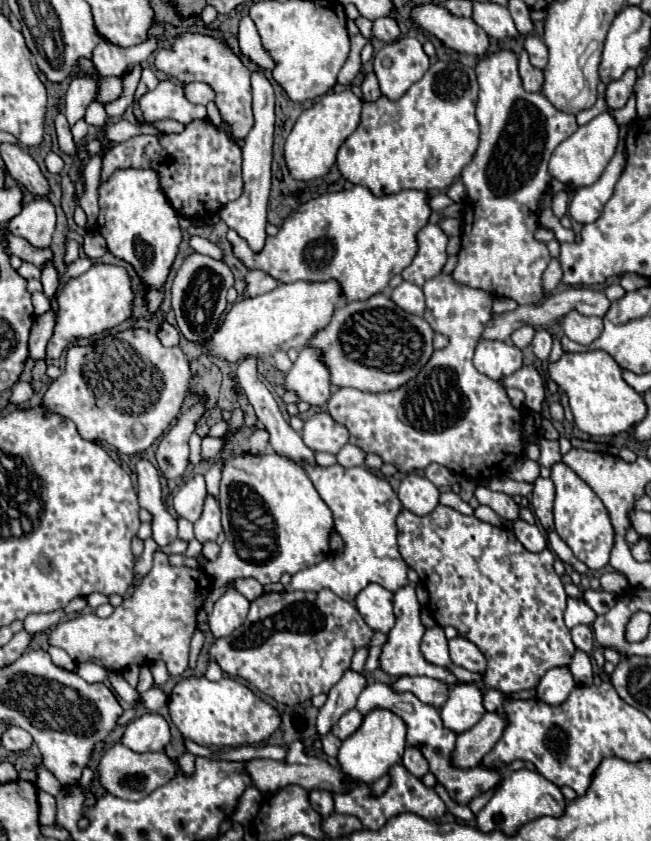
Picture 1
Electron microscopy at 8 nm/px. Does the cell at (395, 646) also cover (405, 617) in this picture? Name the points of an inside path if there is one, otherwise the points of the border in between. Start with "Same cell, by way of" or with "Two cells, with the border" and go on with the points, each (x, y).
Same cell, by way of (397, 632)

